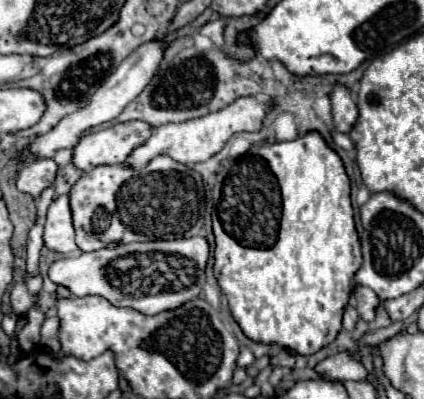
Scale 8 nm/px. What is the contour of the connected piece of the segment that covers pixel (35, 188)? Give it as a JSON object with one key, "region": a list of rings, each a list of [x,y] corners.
{"region":[[[34,157],[32,161],[24,163],[18,169],[16,187],[22,193],[28,193],[38,199],[40,193],[54,183],[54,177],[56,177],[56,163],[46,157]]]}

